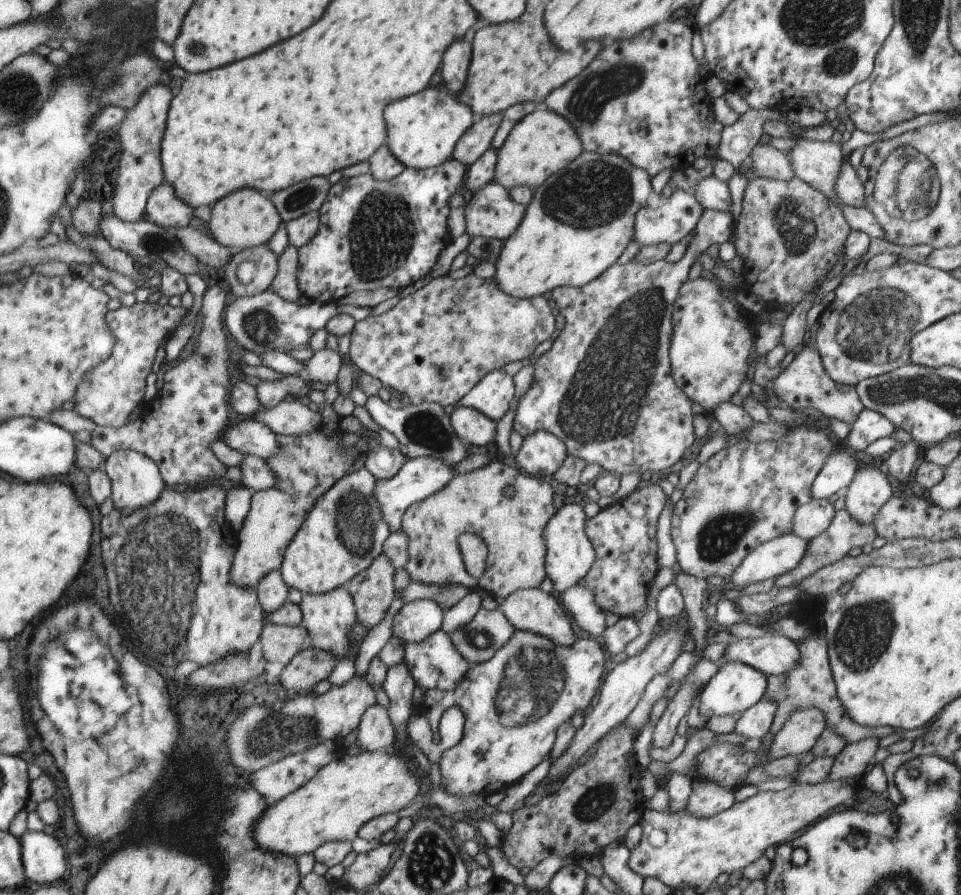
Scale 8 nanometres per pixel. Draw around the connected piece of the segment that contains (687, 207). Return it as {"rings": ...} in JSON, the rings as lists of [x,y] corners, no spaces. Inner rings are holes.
{"rings":[[[676,189],[666,204],[658,208],[644,207],[638,210],[634,221],[634,238],[632,240],[641,247],[658,243],[671,244],[680,242],[693,232],[698,224],[699,216],[705,208],[699,204],[693,193]]]}

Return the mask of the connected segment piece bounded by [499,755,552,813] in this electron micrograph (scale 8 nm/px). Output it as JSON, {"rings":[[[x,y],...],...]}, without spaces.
{"rings":[[[546,756],[536,768],[523,776],[505,791],[505,798],[499,805],[499,811],[512,813],[518,806],[519,799],[526,800],[530,794],[543,782],[550,772],[552,758]]]}

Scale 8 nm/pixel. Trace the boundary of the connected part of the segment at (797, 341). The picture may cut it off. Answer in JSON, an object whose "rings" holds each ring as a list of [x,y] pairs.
{"rings":[[[814,293],[808,294],[800,304],[794,306],[791,315],[785,320],[782,325],[782,344],[786,351],[796,353],[803,348],[803,338],[806,333],[806,314],[813,306],[812,300],[815,298]]]}

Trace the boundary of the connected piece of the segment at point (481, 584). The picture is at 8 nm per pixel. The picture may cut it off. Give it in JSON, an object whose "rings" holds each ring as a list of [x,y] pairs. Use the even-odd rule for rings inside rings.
{"rings":[[[494,460],[483,468],[456,475],[444,488],[406,509],[401,524],[402,532],[408,536],[408,564],[405,569],[414,582],[432,586],[460,584],[469,590],[476,588],[490,594],[497,600],[510,596],[516,590],[540,587],[547,576],[544,562],[546,544],[542,532],[556,510],[554,489],[549,478],[523,473],[509,461]],[[506,487],[514,489],[513,497],[506,496]],[[464,533],[478,534],[487,546],[485,570],[479,579],[468,574],[459,553],[458,536]]]}

